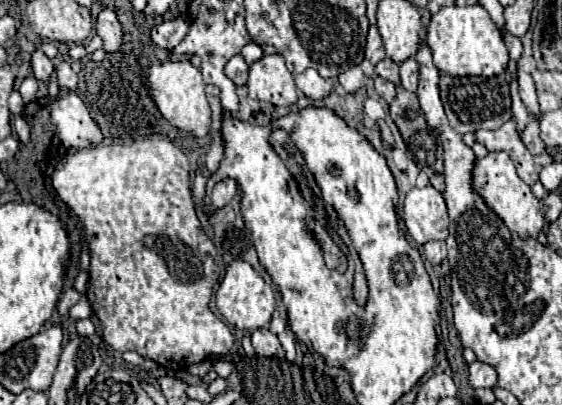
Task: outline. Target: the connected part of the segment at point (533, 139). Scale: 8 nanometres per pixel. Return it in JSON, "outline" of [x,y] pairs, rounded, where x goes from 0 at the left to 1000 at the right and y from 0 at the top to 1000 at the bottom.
{"outline":[[[940,284],[940,309],[936,309],[936,319],[929,323],[929,348],[932,348],[932,358],[950,378],[950,383],[957,383],[957,378],[968,378],[972,373],[972,363],[968,363],[968,353],[964,353],[964,343],[961,343],[961,319],[957,319],[957,294],[954,294],[954,284]]]}

